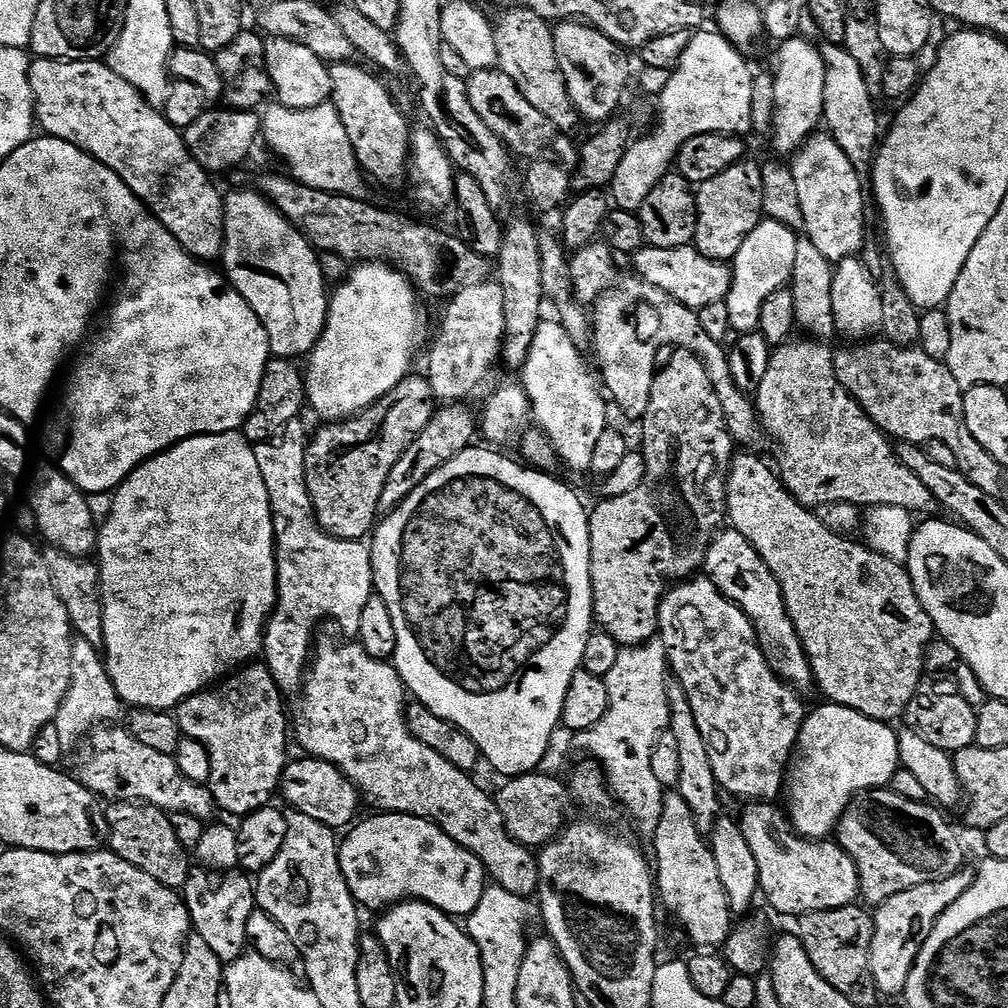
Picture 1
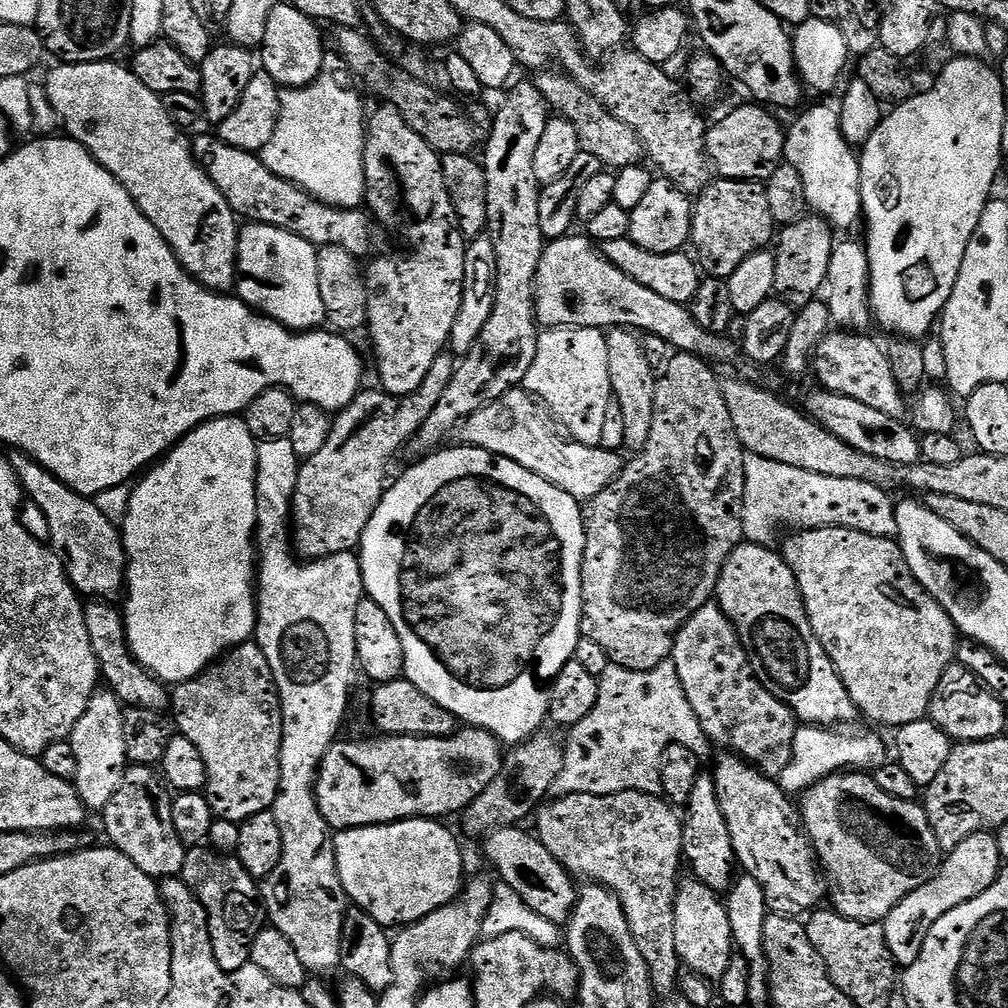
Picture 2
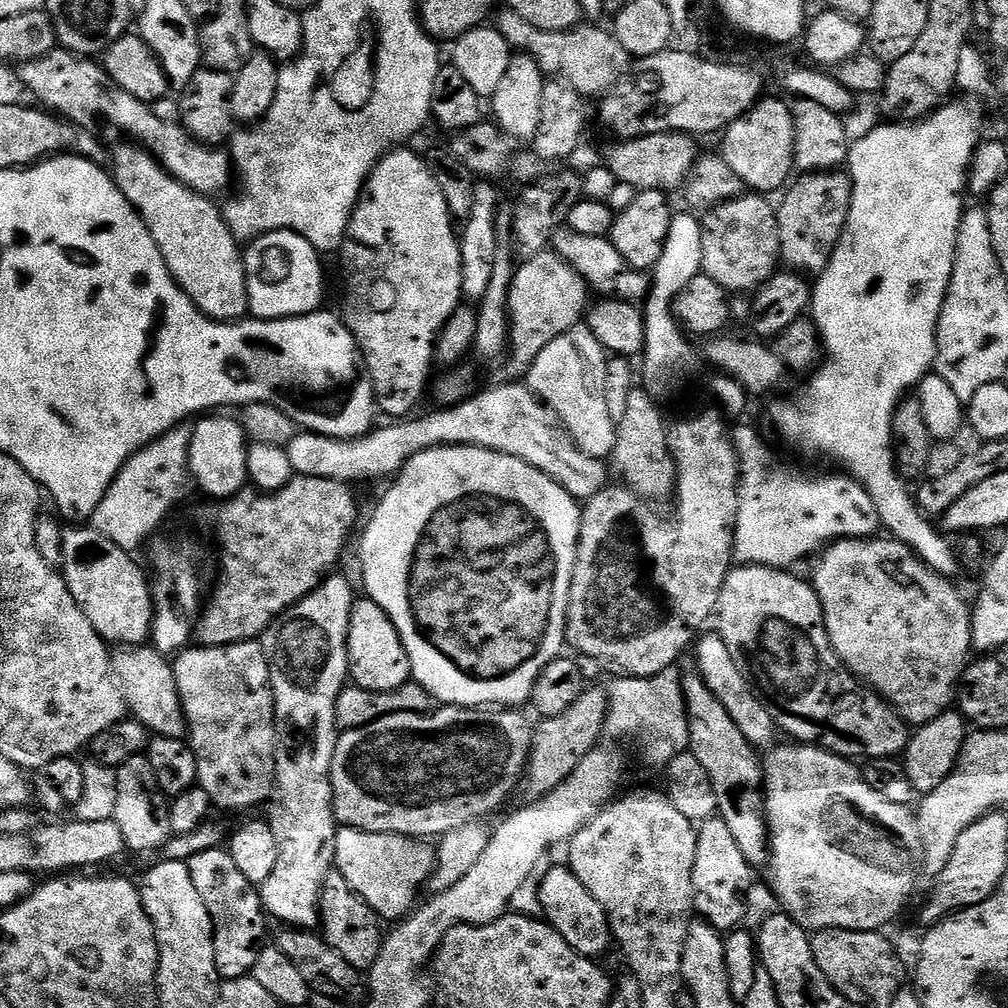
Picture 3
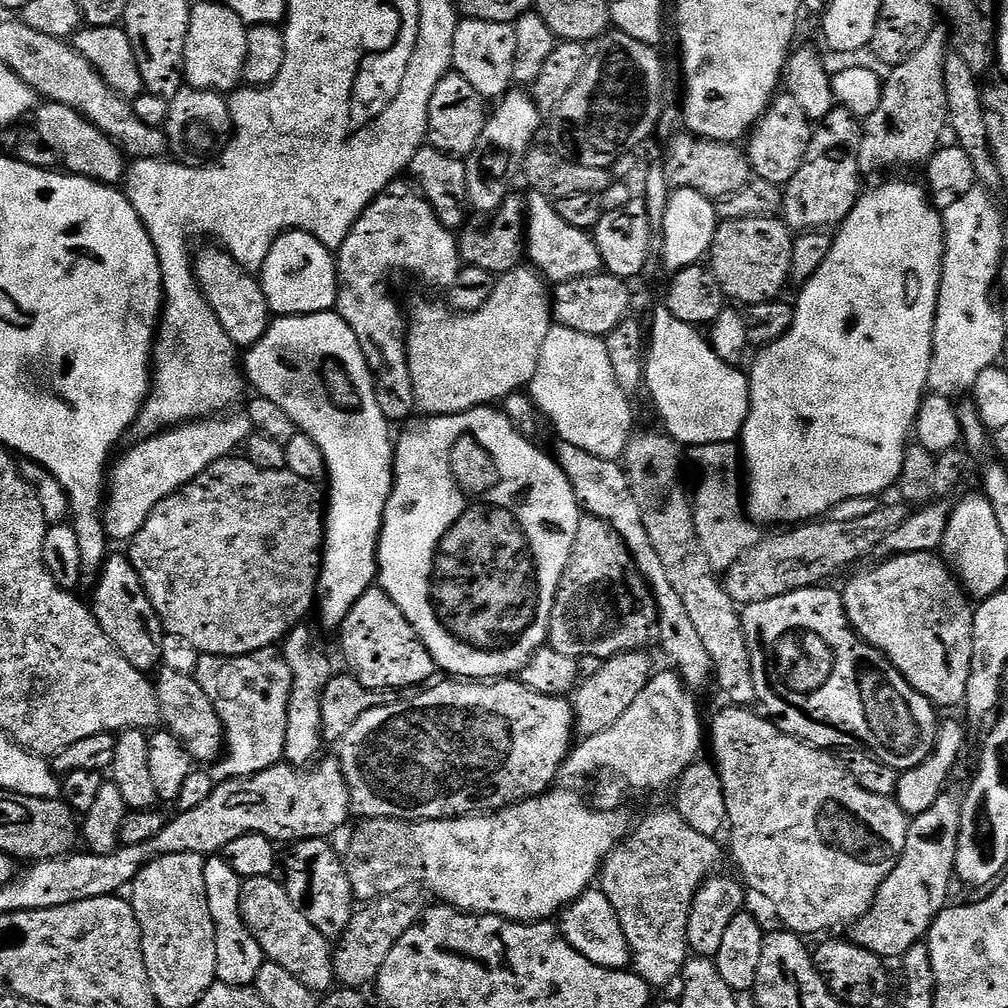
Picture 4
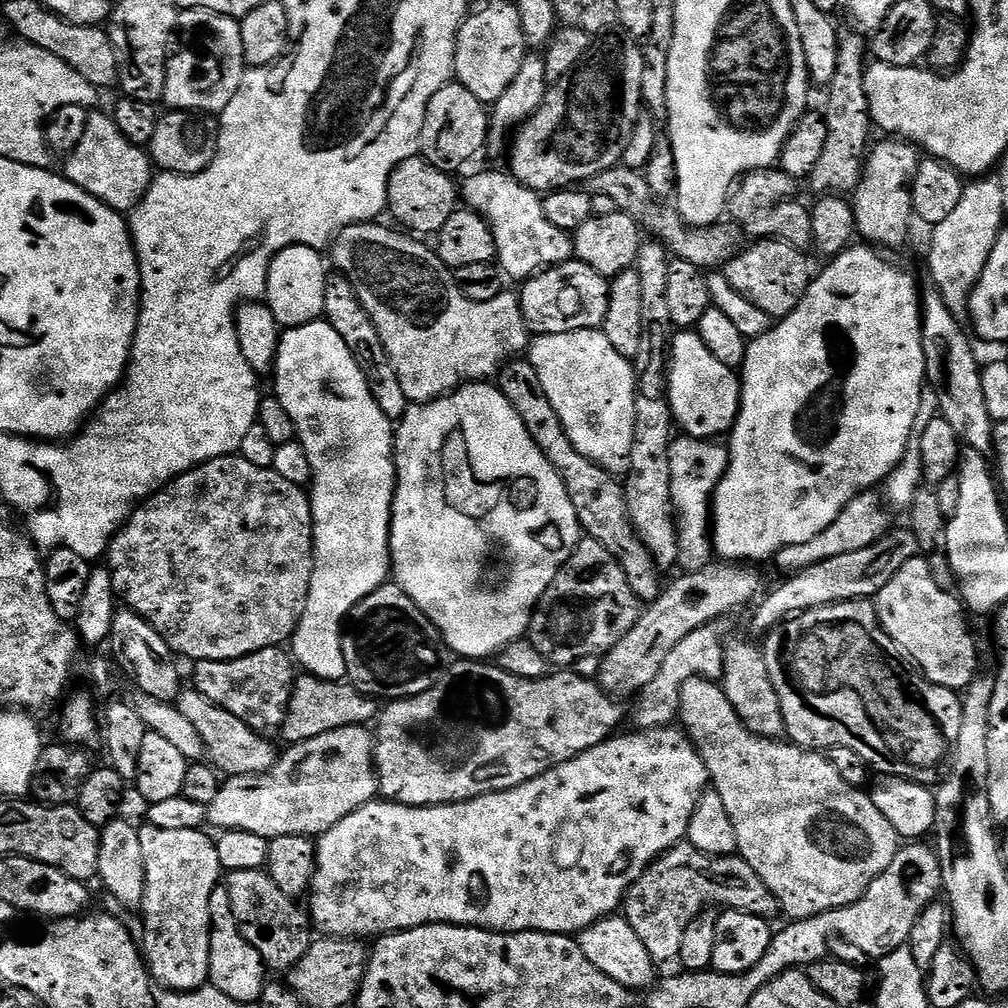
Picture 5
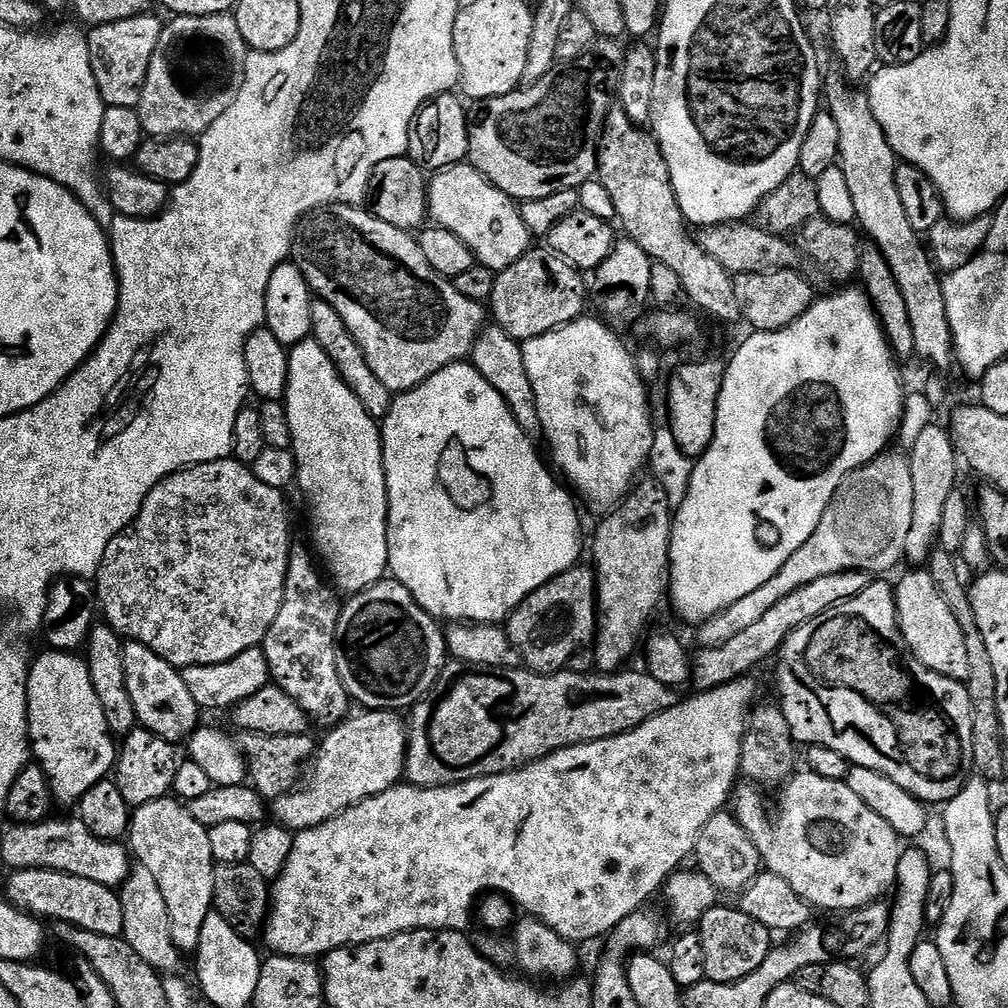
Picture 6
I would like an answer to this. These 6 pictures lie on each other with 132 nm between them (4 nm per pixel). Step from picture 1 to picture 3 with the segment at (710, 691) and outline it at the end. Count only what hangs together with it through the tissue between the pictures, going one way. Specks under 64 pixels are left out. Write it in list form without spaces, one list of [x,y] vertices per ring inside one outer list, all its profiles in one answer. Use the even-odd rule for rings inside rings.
[[[718,634],[703,636],[701,635],[695,641],[694,653],[696,652],[696,657],[694,657],[694,663],[702,674],[706,686],[710,686],[714,696],[726,706],[726,710],[737,723],[738,730],[742,730],[742,734],[746,734],[746,738],[752,743],[753,748],[757,750],[767,749],[773,743],[771,740],[775,738],[776,732],[778,733],[778,725],[772,719],[772,708],[758,695],[752,681],[738,666],[734,654],[730,654],[730,646],[726,646],[724,639]]]

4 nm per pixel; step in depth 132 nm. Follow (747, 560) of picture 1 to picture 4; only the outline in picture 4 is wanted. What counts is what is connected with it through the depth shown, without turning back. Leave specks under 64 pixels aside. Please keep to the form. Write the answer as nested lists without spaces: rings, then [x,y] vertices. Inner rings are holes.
[[[817,586],[804,589],[796,589],[792,593],[782,594],[778,598],[770,598],[769,601],[756,601],[743,609],[742,619],[744,622],[744,633],[748,635],[748,649],[752,658],[752,669],[754,670],[754,688],[759,707],[766,713],[767,719],[776,724],[786,734],[797,736],[805,744],[812,744],[815,748],[825,750],[855,750],[857,752],[868,752],[876,756],[883,764],[895,768],[897,772],[909,772],[912,768],[922,766],[926,758],[932,756],[936,748],[936,742],[942,735],[942,716],[936,705],[930,702],[918,690],[910,686],[910,682],[888,661],[884,653],[879,652],[872,644],[867,644],[855,628],[848,621],[848,614],[844,609],[844,597],[839,591],[836,592],[830,586]]]

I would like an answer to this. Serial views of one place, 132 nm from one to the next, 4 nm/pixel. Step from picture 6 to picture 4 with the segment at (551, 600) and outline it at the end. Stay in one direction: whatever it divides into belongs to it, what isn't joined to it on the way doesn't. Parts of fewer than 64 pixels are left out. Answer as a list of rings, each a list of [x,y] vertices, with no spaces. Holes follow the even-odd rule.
[[[585,515],[578,526],[578,534],[574,534],[570,562],[562,574],[562,582],[554,598],[554,610],[550,614],[548,644],[567,656],[594,655],[605,661],[608,657],[616,656],[620,652],[639,652],[647,649],[649,647],[647,644],[651,640],[653,643],[657,636],[656,603],[651,590],[632,561],[630,550],[609,524]]]

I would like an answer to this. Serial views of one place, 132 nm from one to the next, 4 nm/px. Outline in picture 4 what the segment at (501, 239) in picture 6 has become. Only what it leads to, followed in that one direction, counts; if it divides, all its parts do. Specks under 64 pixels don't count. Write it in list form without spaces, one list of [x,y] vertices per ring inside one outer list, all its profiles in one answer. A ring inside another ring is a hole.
[[[534,191],[526,196],[526,260],[552,286],[595,276],[604,267],[595,235],[569,226],[558,214],[555,203]]]

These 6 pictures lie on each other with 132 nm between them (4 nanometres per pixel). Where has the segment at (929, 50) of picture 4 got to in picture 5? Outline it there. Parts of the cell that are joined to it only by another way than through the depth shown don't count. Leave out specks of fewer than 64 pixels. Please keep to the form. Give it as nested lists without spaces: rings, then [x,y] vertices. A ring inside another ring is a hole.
[[[884,138],[881,144],[873,143],[866,157],[864,171],[860,178],[850,203],[854,210],[856,219],[856,230],[859,239],[875,246],[877,249],[900,248],[908,240],[908,227],[914,224],[914,213],[912,211],[912,187],[914,178],[918,178],[918,166],[922,159],[921,149],[908,141],[899,138]]]

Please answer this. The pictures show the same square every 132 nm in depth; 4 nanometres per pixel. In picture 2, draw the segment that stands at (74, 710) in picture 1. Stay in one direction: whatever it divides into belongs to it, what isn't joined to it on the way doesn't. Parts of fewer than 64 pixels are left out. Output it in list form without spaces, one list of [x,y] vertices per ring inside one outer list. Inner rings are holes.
[[[98,690],[90,698],[90,706],[86,706],[86,714],[78,718],[72,731],[70,743],[74,750],[74,759],[78,762],[74,781],[76,793],[78,798],[82,798],[89,813],[103,813],[110,798],[114,798],[114,790],[118,790],[125,770],[130,766],[126,742],[122,739],[123,713],[120,700],[111,690]]]

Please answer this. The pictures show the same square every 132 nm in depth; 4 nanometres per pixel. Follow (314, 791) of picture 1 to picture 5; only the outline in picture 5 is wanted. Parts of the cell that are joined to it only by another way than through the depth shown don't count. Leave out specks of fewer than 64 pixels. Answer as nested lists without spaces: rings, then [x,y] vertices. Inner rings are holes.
[[[463,658],[457,659],[455,662],[457,664],[449,663],[441,671],[439,680],[430,690],[417,696],[407,696],[404,700],[393,700],[379,713],[378,723],[374,728],[374,767],[378,792],[383,799],[393,800],[396,804],[406,806],[438,806],[478,798],[482,794],[510,790],[514,786],[522,786],[530,778],[538,778],[538,774],[546,774],[546,770],[556,768],[562,762],[598,746],[602,741],[609,739],[619,729],[616,727],[626,720],[624,704],[619,699],[609,696],[595,679],[579,677],[571,670],[556,670],[542,677],[541,680],[531,680],[530,678],[518,678],[514,674],[506,674],[506,670],[502,670],[492,662]]]

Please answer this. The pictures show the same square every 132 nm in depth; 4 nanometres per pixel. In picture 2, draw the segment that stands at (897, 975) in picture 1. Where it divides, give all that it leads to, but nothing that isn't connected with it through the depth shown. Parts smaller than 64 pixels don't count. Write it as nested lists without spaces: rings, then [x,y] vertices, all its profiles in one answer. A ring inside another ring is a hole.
[[[992,832],[970,834],[970,838],[958,842],[956,849],[943,857],[934,878],[918,886],[918,890],[906,894],[906,898],[902,898],[902,902],[898,902],[898,906],[894,906],[894,910],[890,910],[890,914],[882,922],[886,946],[897,965],[907,966],[914,963],[934,922],[938,922],[942,914],[950,914],[950,910],[970,902],[970,898],[978,898],[1000,877],[1001,867],[998,842]]]

